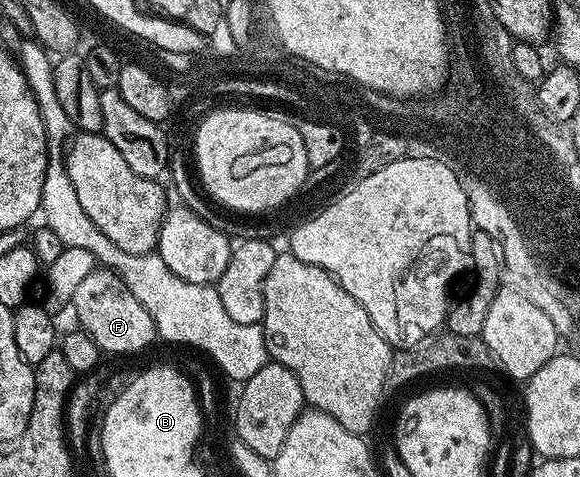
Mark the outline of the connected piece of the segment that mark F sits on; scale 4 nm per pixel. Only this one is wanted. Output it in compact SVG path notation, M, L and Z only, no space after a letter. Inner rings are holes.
M96 266L91 273L77 285L76 293L70 300L70 307L75 307L75 316L79 319L78 327L93 342L97 342L100 353L112 352L115 356L131 356L134 352L143 352L154 340L157 340L155 323L149 318L149 310L137 302L133 290L129 290L123 277L110 268Z

